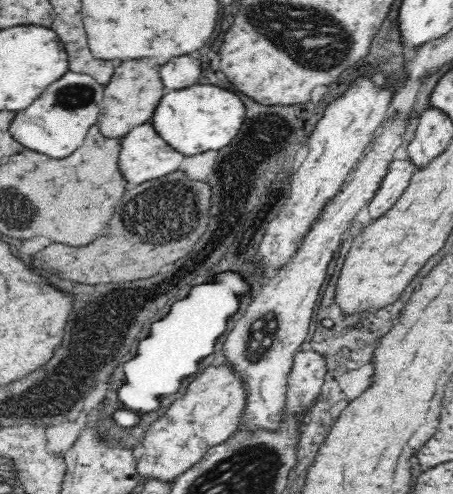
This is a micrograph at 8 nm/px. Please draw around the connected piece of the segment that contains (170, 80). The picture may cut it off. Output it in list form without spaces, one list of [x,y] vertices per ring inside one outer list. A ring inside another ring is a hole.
[[[179,57],[179,59],[171,59],[169,63],[165,63],[159,69],[161,81],[167,89],[183,89],[189,87],[197,81],[201,69],[199,69],[199,61],[191,59],[191,57]]]

